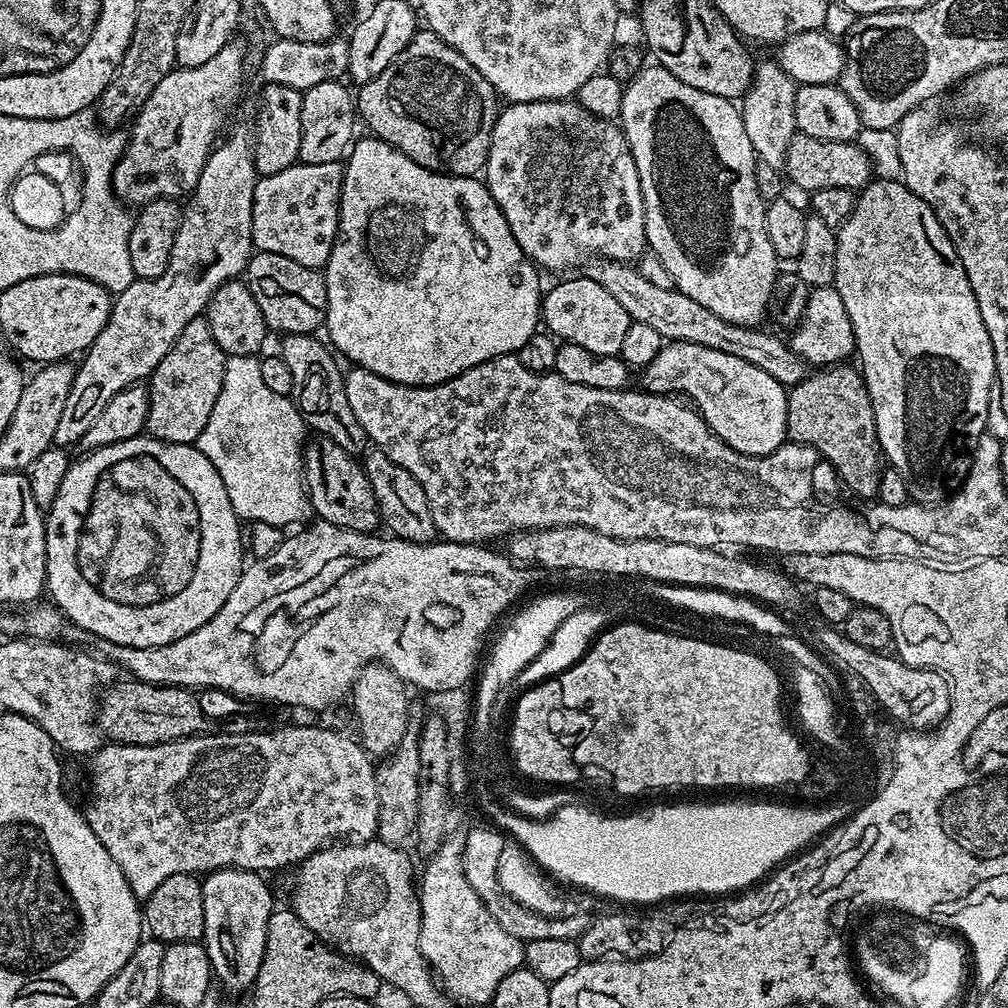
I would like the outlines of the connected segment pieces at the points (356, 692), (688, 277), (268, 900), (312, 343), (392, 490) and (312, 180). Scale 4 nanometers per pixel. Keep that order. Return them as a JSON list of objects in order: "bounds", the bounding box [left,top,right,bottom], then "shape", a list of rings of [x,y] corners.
[{"bounds":[350,661,410,758],"shape":[[[376,661],[365,666],[356,675],[352,683],[350,701],[352,712],[356,715],[358,739],[365,752],[373,758],[385,758],[391,755],[410,729],[408,723],[408,692],[404,681],[394,674],[391,668]]]},{"bounds":[618,66,782,328],"shape":[[[659,66],[651,67],[641,67],[640,71],[623,85],[623,96],[618,115],[618,123],[624,129],[624,137],[634,154],[634,166],[638,166],[638,178],[642,186],[642,202],[644,203],[647,247],[672,275],[674,288],[687,298],[692,298],[694,302],[698,302],[699,305],[716,314],[718,318],[725,319],[726,322],[748,328],[759,325],[761,323],[759,320],[763,316],[769,315],[772,291],[782,264],[773,244],[770,243],[770,234],[766,234],[766,202],[758,194],[758,182],[754,182],[754,170],[758,157],[754,146],[750,146],[750,137],[747,136],[746,126],[740,117],[740,108],[733,101],[718,98],[718,94],[706,94],[706,90],[694,90],[694,86],[686,86],[686,82],[674,78],[674,74],[670,74],[670,70]]]},{"bounds":[202,868,274,992],"shape":[[[220,868],[207,873],[203,886],[202,941],[210,958],[213,977],[230,992],[249,991],[256,982],[265,952],[266,926],[274,910],[272,892],[261,873],[241,868]]]},{"bounds":[278,334,369,457],"shape":[[[312,334],[285,335],[278,348],[278,354],[286,362],[294,381],[291,399],[296,409],[302,414],[305,425],[313,428],[316,436],[324,436],[330,442],[342,446],[351,456],[359,457],[369,447],[368,435],[358,426],[358,418],[354,418],[354,410],[350,410],[350,401],[344,389],[345,373],[336,365],[337,357],[333,349],[323,339],[315,340]]]},{"bounds":[362,446,438,544],"shape":[[[375,446],[363,453],[362,463],[366,478],[370,478],[370,486],[374,490],[376,513],[380,516],[381,525],[395,539],[409,540],[415,544],[430,544],[437,539],[438,533],[434,526],[434,518],[430,514],[430,506],[426,502],[426,490],[410,474],[410,470],[402,470],[398,462],[394,462],[387,454]]]},{"bounds":[252,162,344,269],"shape":[[[318,162],[317,164],[295,163],[286,166],[286,170],[278,170],[278,174],[260,176],[254,186],[254,210],[252,211],[252,247],[256,252],[273,252],[282,254],[282,258],[290,258],[290,262],[298,262],[298,266],[323,269],[330,258],[330,250],[334,250],[334,242],[338,234],[338,218],[340,217],[340,195],[344,181],[344,164],[341,162]]]}]

